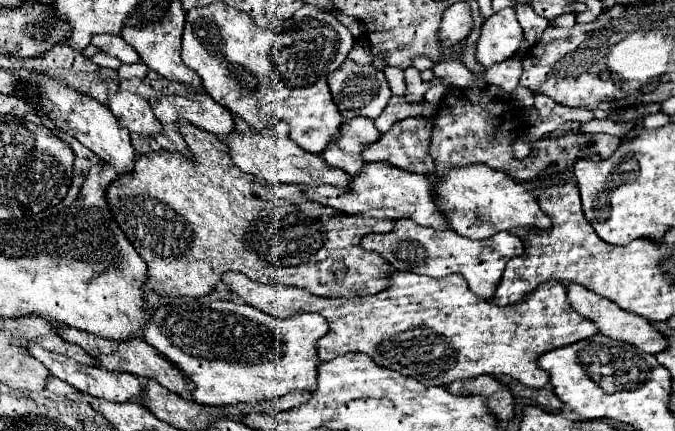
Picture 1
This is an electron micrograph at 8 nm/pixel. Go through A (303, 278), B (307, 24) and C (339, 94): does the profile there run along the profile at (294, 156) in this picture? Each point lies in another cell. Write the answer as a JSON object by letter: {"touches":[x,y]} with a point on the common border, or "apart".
{"A":{"touches":[252,173]},"B":{"touches":[274,126]},"C":"apart"}

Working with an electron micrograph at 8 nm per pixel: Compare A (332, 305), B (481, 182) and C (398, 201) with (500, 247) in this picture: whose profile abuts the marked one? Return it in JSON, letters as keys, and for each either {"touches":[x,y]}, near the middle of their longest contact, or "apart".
{"A":{"touches":[443,277]},"B":{"touches":[476,239]},"C":{"touches":[421,225]}}

